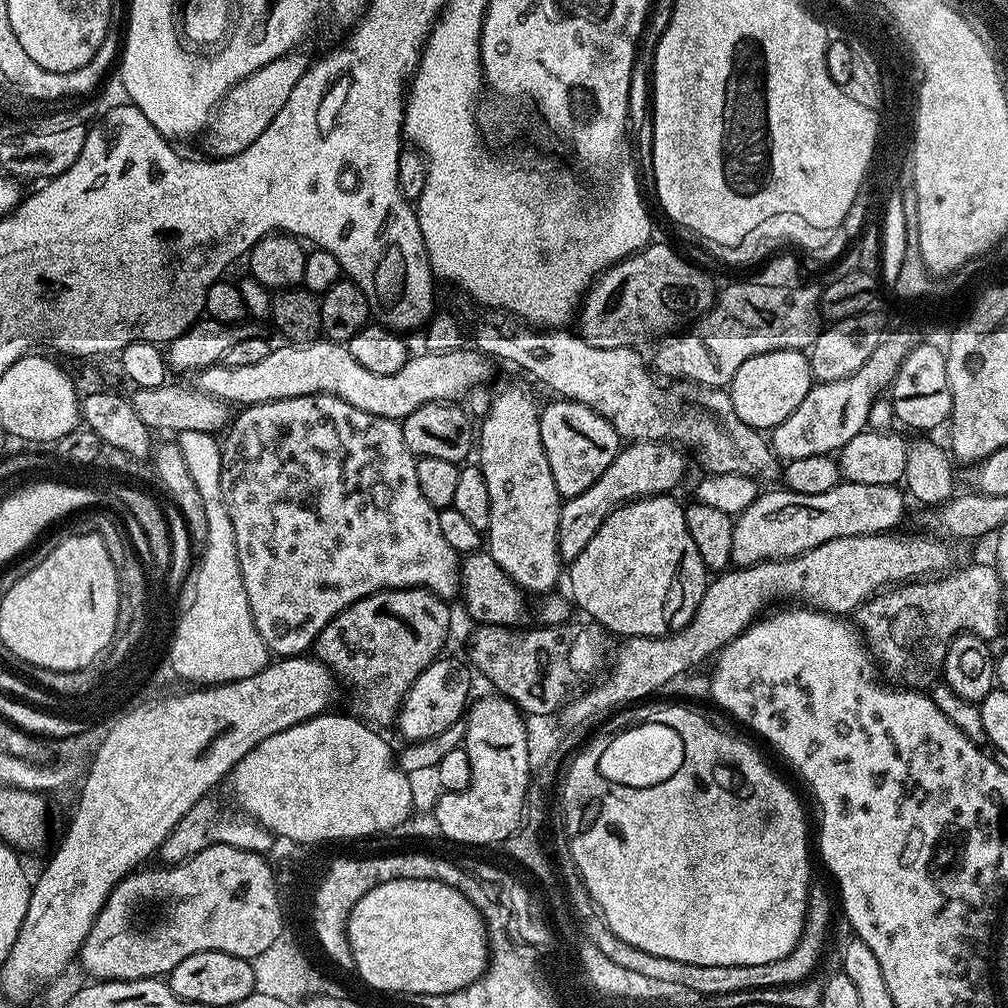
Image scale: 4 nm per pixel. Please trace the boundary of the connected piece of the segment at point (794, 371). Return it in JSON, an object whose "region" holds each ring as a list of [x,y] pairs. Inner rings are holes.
{"region":[[[787,348],[746,358],[746,362],[738,366],[738,374],[730,385],[734,414],[738,414],[738,418],[752,428],[771,430],[798,410],[798,405],[802,403],[802,398],[806,398],[813,383],[810,362],[803,351]]]}

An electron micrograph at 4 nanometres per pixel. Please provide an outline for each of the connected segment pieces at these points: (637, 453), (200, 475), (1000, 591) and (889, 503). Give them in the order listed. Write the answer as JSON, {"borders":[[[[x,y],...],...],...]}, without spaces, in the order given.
{"borders":[[[[637,440],[621,447],[619,454],[602,470],[598,482],[582,494],[569,496],[561,506],[558,516],[557,548],[561,561],[570,562],[586,550],[590,538],[598,534],[598,526],[606,522],[606,518],[630,500],[641,500],[643,496],[662,496],[671,493],[672,488],[680,484],[688,464],[684,461],[685,453],[677,445],[671,442],[659,440]]],[[[182,431],[176,436],[182,458],[189,467],[190,478],[194,486],[198,486],[202,502],[206,505],[206,542],[194,568],[196,585],[192,588],[192,601],[175,621],[166,651],[173,674],[190,680],[194,686],[229,684],[250,678],[270,663],[266,642],[262,642],[262,634],[258,634],[250,614],[246,586],[242,586],[234,526],[222,498],[222,446],[216,439],[215,435],[204,431]]],[[[991,563],[958,568],[939,578],[921,578],[889,587],[856,609],[854,623],[860,629],[869,653],[878,661],[883,675],[885,672],[889,676],[889,681],[899,682],[913,690],[931,689],[941,679],[946,650],[959,632],[973,632],[983,640],[995,641],[1004,620],[1005,581],[1001,580],[1000,573]]],[[[841,482],[826,494],[798,494],[787,490],[761,491],[746,510],[734,520],[732,564],[750,568],[767,560],[784,560],[788,556],[806,554],[822,542],[851,536],[879,536],[891,533],[904,516],[906,496],[895,484],[870,486],[862,482]]]]}

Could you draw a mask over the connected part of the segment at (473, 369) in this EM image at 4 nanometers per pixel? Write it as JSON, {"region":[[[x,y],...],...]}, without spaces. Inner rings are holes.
{"region":[[[317,338],[307,344],[284,342],[281,345],[281,348],[273,347],[266,358],[250,366],[230,366],[221,362],[203,368],[195,373],[194,387],[199,392],[225,400],[230,406],[265,404],[299,396],[333,396],[342,398],[342,402],[350,402],[350,406],[358,406],[358,410],[366,410],[366,414],[378,414],[378,418],[399,422],[414,414],[418,406],[435,400],[463,401],[463,396],[471,388],[478,387],[493,367],[483,352],[461,346],[453,352],[412,354],[402,370],[394,370],[394,374],[374,374],[374,370],[366,370],[366,366],[358,363],[344,342]]]}

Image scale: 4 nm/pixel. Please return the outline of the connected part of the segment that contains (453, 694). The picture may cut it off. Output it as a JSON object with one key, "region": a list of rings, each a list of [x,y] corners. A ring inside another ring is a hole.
{"region":[[[438,658],[410,686],[400,705],[400,715],[396,717],[395,727],[405,737],[405,741],[429,740],[434,734],[442,734],[442,730],[450,730],[450,726],[461,723],[470,704],[472,692],[472,676],[474,672],[463,659],[444,660]]]}

